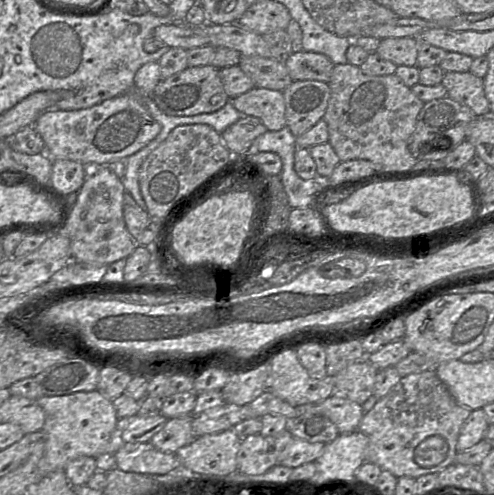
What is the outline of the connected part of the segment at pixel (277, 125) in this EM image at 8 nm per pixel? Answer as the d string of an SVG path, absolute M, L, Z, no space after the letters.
M253 88L230 102L244 116L259 118L268 131L279 131L286 126L285 100L281 91Z

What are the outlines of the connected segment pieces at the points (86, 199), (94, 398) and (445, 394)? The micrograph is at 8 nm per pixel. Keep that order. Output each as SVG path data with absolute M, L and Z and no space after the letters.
M101 166L93 176L85 175L76 203L62 231L70 240L71 261L110 265L132 254L138 245L124 221L124 193L122 180L106 166Z
M97 389L63 396L42 396L36 401L45 413L45 423L41 430L45 434L45 447L38 463L42 476L64 470L69 461L81 456L115 454L125 444L117 429L118 417L112 401Z
M434 369L402 377L386 396L363 415L359 423L357 430L369 439L366 462L376 464L380 469L389 471L396 478L417 479L426 474L438 474L455 463L458 454L458 436L470 413L469 409L456 402Z

